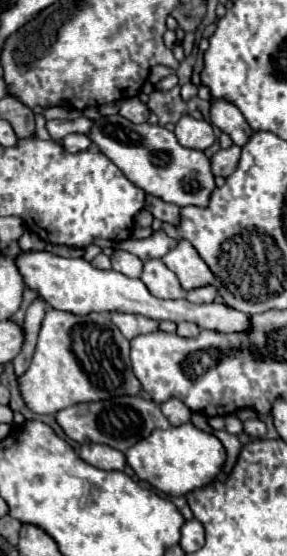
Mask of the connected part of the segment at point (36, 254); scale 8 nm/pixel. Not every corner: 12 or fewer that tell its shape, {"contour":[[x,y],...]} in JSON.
{"contour":[[22,251],[24,283],[76,315],[136,313],[222,333],[246,313],[158,299],[140,279],[86,259]]}

